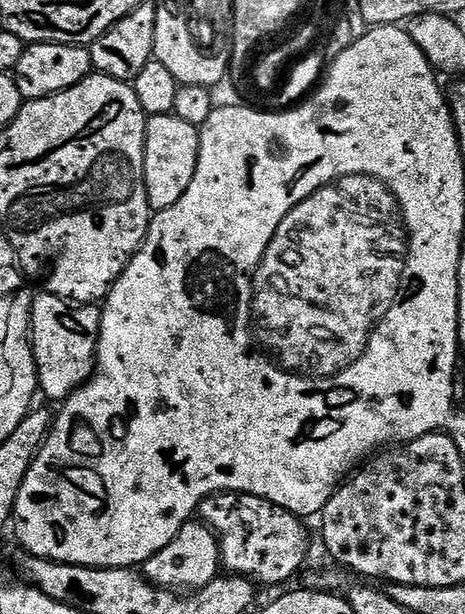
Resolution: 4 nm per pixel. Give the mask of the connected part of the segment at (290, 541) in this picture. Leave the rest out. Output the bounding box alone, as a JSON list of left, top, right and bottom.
[197,493,307,586]

